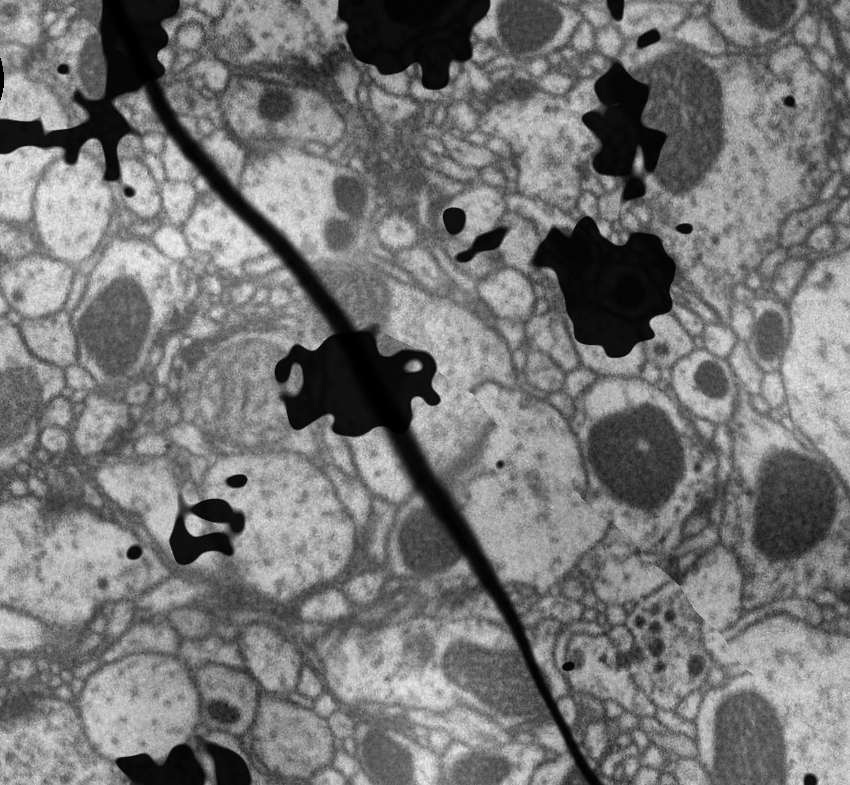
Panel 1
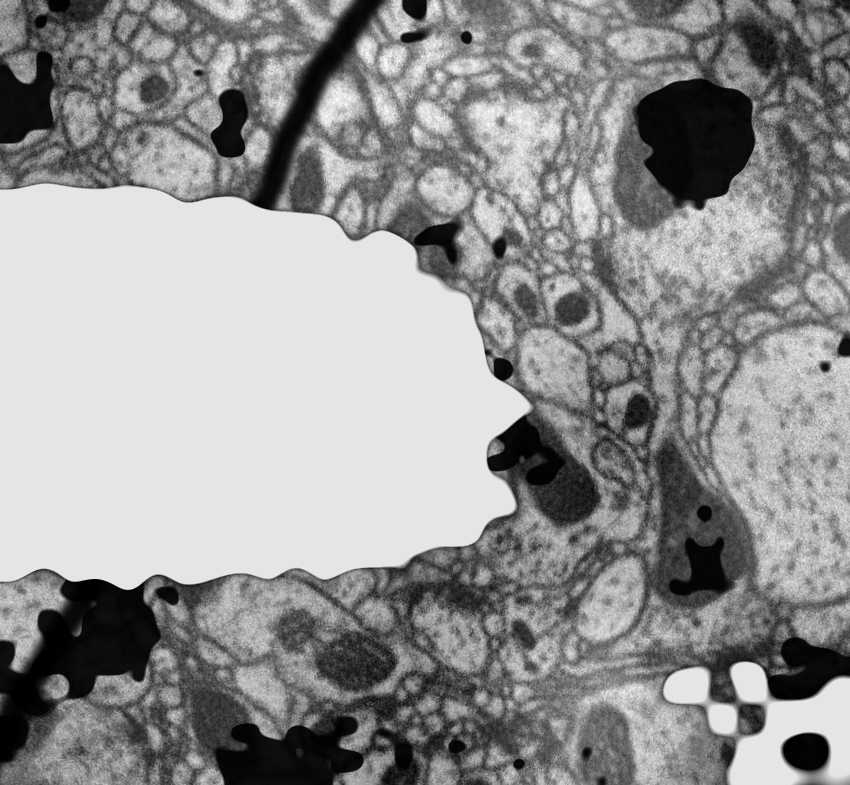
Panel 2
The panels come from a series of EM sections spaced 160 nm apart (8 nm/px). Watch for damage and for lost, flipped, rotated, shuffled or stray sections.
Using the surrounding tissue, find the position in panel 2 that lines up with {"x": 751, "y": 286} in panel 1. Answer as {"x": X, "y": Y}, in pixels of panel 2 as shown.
{"x": 695, "y": 324}

